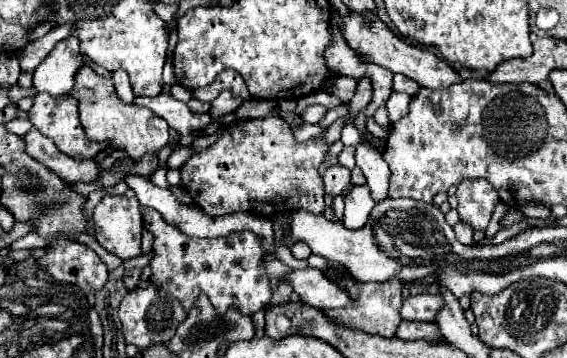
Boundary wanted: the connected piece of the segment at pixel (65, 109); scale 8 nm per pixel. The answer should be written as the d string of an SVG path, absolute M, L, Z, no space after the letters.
M38 93L38 95L34 97L32 109L28 111L28 117L30 117L32 125L34 125L42 135L50 137L50 139L56 143L56 147L58 147L64 155L68 155L68 157L72 157L72 159L94 159L94 157L106 147L104 143L92 143L92 141L86 137L86 133L84 133L84 129L82 129L82 125L80 125L80 121L78 121L78 105L76 105L76 99L70 97L70 95L52 97L50 93Z

